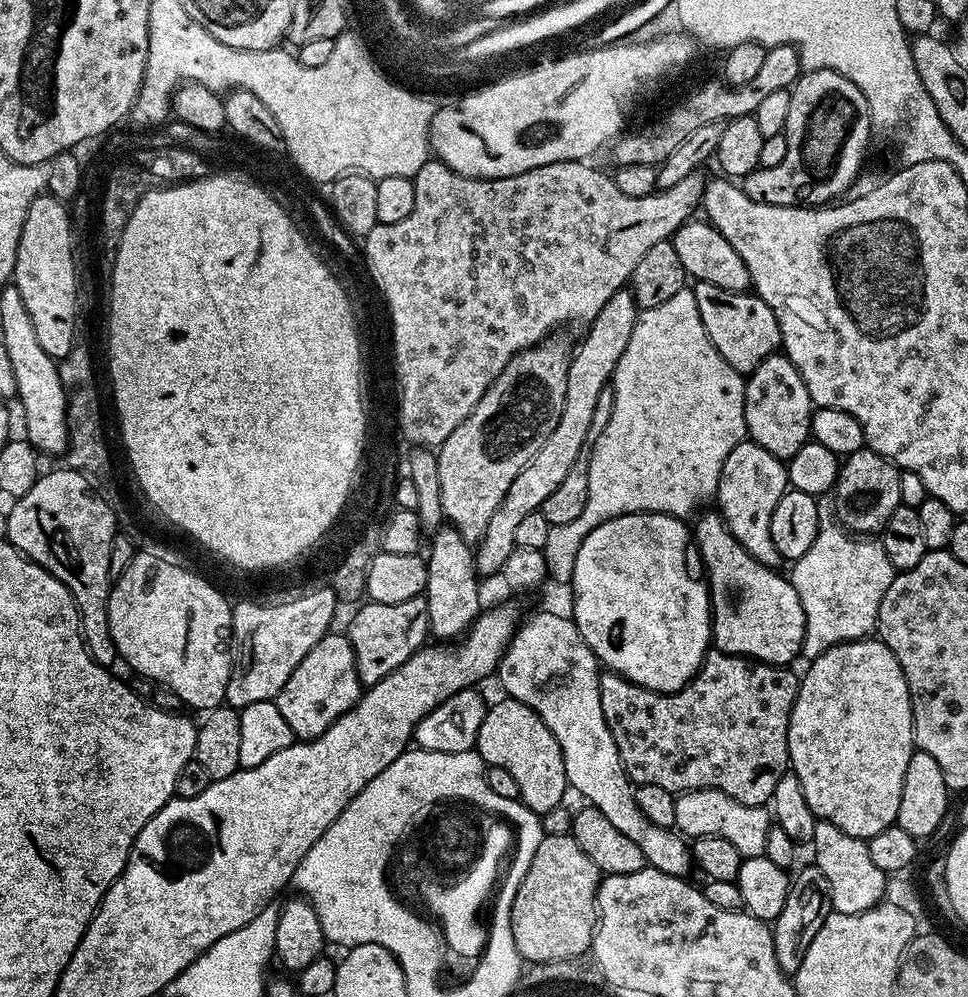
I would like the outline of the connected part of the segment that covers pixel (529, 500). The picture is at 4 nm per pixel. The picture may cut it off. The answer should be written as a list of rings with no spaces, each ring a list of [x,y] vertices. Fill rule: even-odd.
[[[625,286],[610,294],[606,306],[602,306],[602,310],[598,310],[598,314],[594,314],[592,321],[586,325],[585,332],[588,333],[581,338],[580,345],[575,345],[572,353],[566,380],[566,402],[562,402],[558,426],[550,430],[550,438],[542,442],[538,454],[534,454],[534,458],[522,466],[518,478],[510,482],[510,490],[506,498],[502,498],[502,506],[494,510],[482,538],[475,545],[476,571],[481,577],[495,577],[501,571],[516,548],[514,534],[518,525],[525,520],[526,514],[540,511],[542,502],[546,502],[546,498],[554,494],[566,474],[570,474],[570,466],[578,462],[578,454],[586,451],[594,422],[594,409],[598,407],[598,394],[602,394],[602,390],[611,385],[618,358],[622,358],[626,345],[630,343],[630,334],[634,334],[634,326],[640,314],[641,309],[636,306],[636,295],[632,293],[631,287]]]

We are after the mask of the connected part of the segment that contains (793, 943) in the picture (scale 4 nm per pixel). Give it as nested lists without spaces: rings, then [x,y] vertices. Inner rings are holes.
[[[815,866],[801,870],[797,876],[791,877],[786,894],[786,902],[771,925],[774,938],[774,954],[778,958],[778,966],[785,974],[794,974],[802,966],[802,958],[818,930],[824,928],[826,918],[834,911],[830,898],[830,882],[826,882],[826,874]]]

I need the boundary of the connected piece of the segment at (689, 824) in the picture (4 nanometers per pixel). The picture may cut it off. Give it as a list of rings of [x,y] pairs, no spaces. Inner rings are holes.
[[[699,788],[693,792],[682,792],[676,796],[674,806],[675,831],[685,838],[717,836],[726,838],[740,851],[741,857],[764,855],[766,834],[770,827],[770,812],[767,807],[746,806],[716,788]]]

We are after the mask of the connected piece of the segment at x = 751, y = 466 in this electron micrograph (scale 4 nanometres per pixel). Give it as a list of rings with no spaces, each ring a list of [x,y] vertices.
[[[747,438],[734,446],[734,450],[730,450],[730,458],[726,458],[722,466],[714,497],[715,503],[720,503],[718,511],[728,523],[734,538],[738,538],[741,546],[767,568],[776,568],[781,563],[778,550],[774,550],[774,538],[770,538],[770,514],[774,514],[778,498],[782,498],[782,494],[789,488],[785,461],[762,450],[762,446]]]

